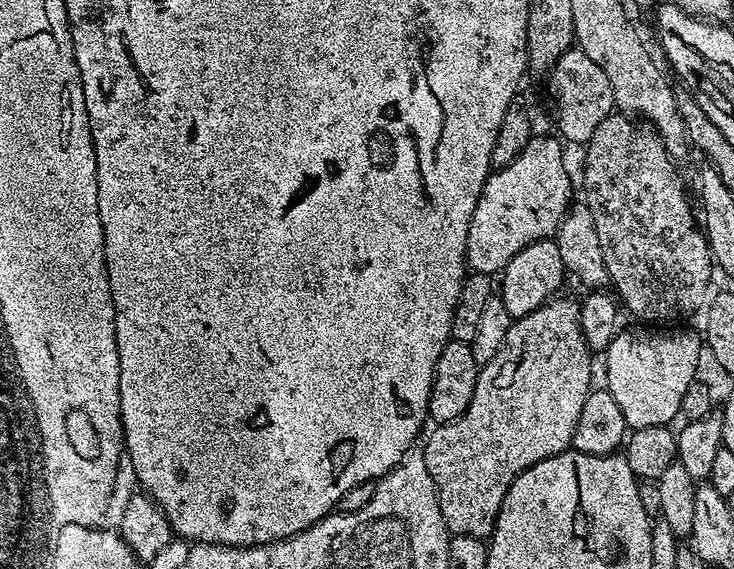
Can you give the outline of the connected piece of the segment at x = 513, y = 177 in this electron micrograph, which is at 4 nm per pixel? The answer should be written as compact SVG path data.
M533 135L532 140L526 142L526 150L522 150L510 166L495 169L482 186L480 196L486 202L489 274L500 274L520 250L536 240L555 237L562 218L573 203L572 180L564 169L565 145L552 136Z

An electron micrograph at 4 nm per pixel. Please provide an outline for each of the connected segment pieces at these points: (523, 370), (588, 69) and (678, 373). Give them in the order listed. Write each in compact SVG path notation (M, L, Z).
M553 298L532 313L511 321L509 329L505 334L505 340L497 350L497 353L494 354L488 364L481 367L478 374L478 382L474 386L474 398L470 398L470 406L466 406L464 413L454 422L435 425L431 429L433 432L430 433L431 431L429 431L427 433L427 436L429 435L428 441L426 441L426 436L422 444L422 451L426 458L426 470L430 470L430 478L434 478L438 502L442 506L442 518L446 522L449 533L457 536L491 537L492 531L496 529L496 519L500 513L504 495L506 490L510 490L514 478L518 478L518 474L522 474L530 466L534 466L546 458L554 458L558 454L562 454L572 448L574 426L578 426L578 417L582 415L582 405L586 403L589 392L593 391L594 388L594 384L592 384L592 360L594 360L593 353L589 352L582 338L580 306L575 299L572 301Z
M573 46L566 54L562 54L562 58L558 58L556 65L547 73L546 79L548 79L548 96L556 107L555 131L569 145L570 143L587 145L594 130L598 130L604 119L614 112L612 91L610 82L606 82L606 74L602 74L600 67L590 62L590 58L586 58L586 54L580 48Z
M646 330L619 331L613 338L607 351L606 359L606 390L618 403L629 429L636 431L646 426L669 425L672 418L680 413L682 397L692 383L695 383L696 362L702 347L701 339L688 332L676 330L668 332L648 332Z

